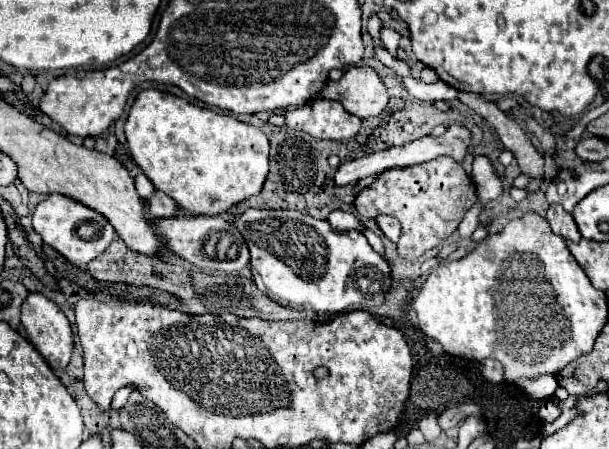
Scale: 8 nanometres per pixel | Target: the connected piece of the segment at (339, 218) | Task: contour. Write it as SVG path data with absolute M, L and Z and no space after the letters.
M334 210L328 214L328 222L334 230L358 230L364 232L364 222L358 216L352 216L350 212L342 212L342 210Z

